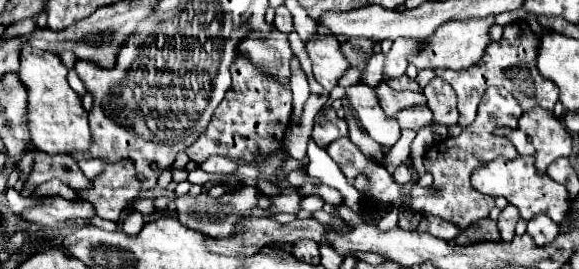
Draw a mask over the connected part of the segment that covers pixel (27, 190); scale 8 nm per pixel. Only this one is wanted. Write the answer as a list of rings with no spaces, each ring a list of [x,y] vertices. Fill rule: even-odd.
[[[34,150],[34,154],[36,156],[34,156],[32,172],[28,176],[28,182],[24,184],[22,196],[30,196],[36,186],[40,186],[42,182],[48,182],[52,178],[62,180],[64,184],[68,184],[74,190],[78,190],[82,186],[90,186],[90,180],[80,172],[76,162],[68,154],[50,156],[50,154],[42,154],[40,150]]]

